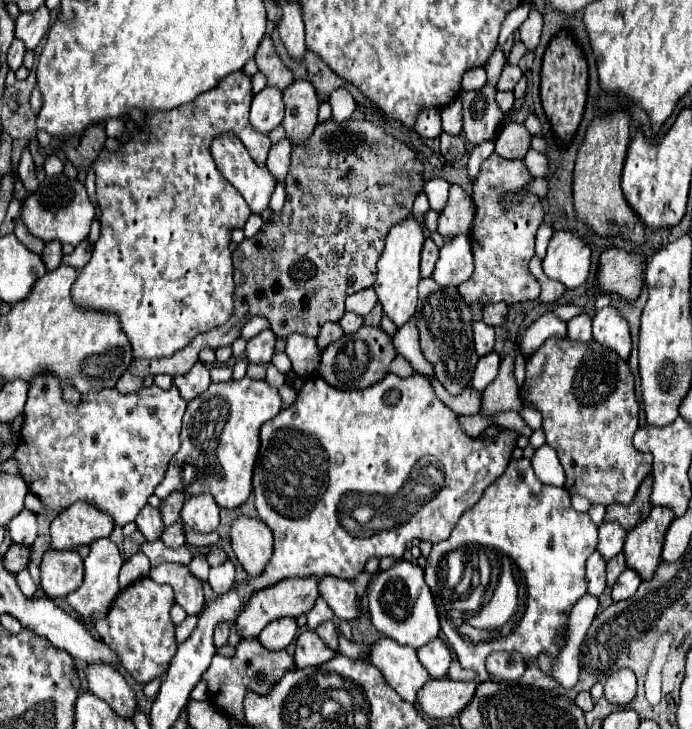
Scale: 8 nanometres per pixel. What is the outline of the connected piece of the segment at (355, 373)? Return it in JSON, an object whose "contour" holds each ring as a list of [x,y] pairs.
{"contour":[[[362,324],[362,328],[358,328],[358,332],[354,332],[354,336],[344,334],[342,340],[324,348],[322,362],[318,368],[318,374],[332,388],[338,388],[338,390],[368,388],[368,386],[376,384],[378,380],[382,380],[388,372],[398,374],[402,378],[408,378],[414,374],[414,368],[410,366],[410,362],[404,356],[400,356],[394,350],[392,338],[380,326],[368,326],[368,324]]]}

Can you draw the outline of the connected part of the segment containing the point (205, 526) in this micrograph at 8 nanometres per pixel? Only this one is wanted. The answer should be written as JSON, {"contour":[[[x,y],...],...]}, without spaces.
{"contour":[[[198,494],[184,502],[180,518],[196,532],[214,532],[220,522],[220,508],[210,494]]]}

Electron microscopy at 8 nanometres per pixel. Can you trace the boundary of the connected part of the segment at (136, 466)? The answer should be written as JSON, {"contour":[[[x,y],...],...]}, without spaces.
{"contour":[[[50,374],[34,376],[34,384],[28,392],[28,402],[24,406],[20,444],[14,452],[14,458],[28,490],[44,504],[48,512],[58,514],[72,502],[86,500],[100,510],[106,510],[114,518],[116,526],[124,526],[126,522],[132,522],[144,508],[148,496],[162,482],[170,458],[178,452],[184,412],[186,400],[174,386],[162,390],[152,384],[142,386],[134,394],[120,394],[114,388],[104,388],[100,392],[90,390],[80,398],[78,404],[70,404],[62,398],[58,378]]]}

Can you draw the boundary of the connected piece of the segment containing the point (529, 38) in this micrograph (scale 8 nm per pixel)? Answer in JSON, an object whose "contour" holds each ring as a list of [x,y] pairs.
{"contour":[[[532,8],[526,22],[520,26],[520,40],[524,42],[526,48],[534,50],[540,42],[540,34],[542,34],[542,14]]]}

